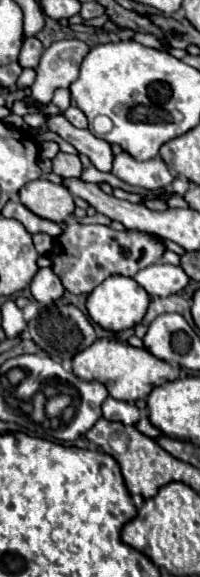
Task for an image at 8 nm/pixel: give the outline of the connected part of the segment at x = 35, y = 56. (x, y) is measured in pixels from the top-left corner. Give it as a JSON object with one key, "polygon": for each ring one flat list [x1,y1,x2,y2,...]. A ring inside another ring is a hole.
{"polygon":[[34,36,26,38,24,44,22,44,22,50,20,50,20,58,18,58,20,66,22,68,36,68,42,52,44,52,44,46,38,38,34,38]]}

